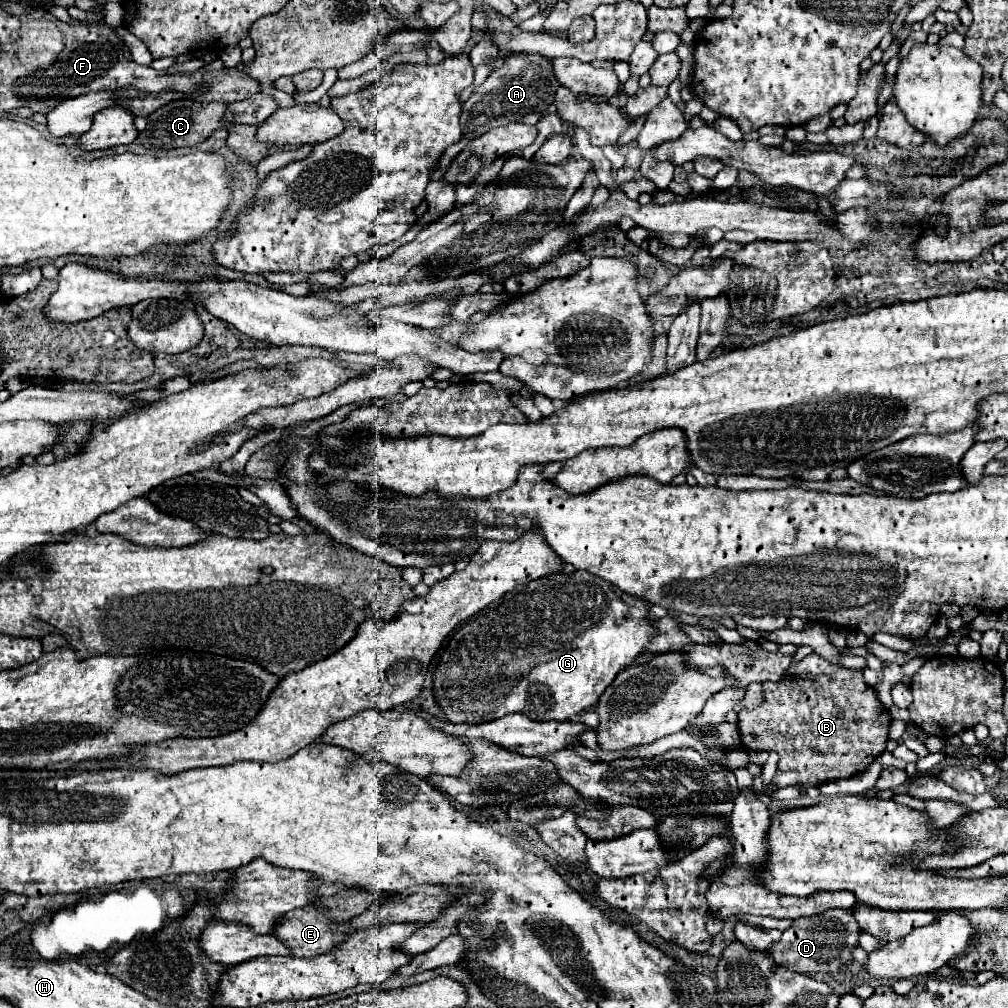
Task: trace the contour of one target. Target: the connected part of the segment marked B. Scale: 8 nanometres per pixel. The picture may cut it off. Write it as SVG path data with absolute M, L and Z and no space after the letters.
M812 653L794 665L794 677L798 681L778 681L764 683L764 703L758 709L746 711L742 709L738 715L740 739L744 749L748 751L776 751L780 760L774 785L784 787L816 787L826 781L848 779L856 773L862 773L864 767L876 761L880 753L886 749L890 713L880 703L876 691L864 683L860 669L846 669L842 665L832 665L820 655Z

